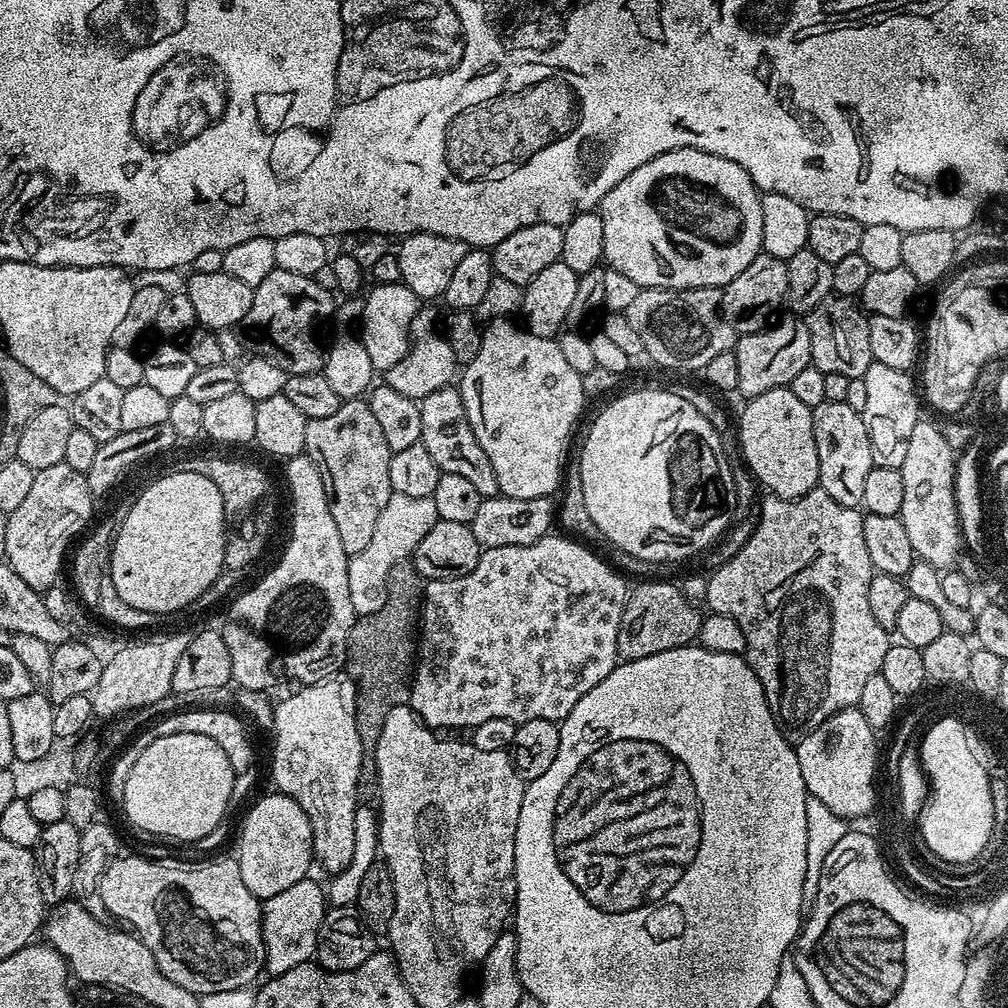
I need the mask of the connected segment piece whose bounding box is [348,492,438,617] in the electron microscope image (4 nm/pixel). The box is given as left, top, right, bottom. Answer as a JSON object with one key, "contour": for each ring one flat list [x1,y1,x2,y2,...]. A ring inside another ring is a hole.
{"contour":[[392,493,390,502,386,502,382,514,378,517,374,534,370,542,358,554,348,557,348,577,350,578,350,602,354,602,357,617,374,614,374,610,386,602,386,578,398,562,409,559,412,552,426,538,430,526,438,519,438,510,431,496,409,498,407,494]]}

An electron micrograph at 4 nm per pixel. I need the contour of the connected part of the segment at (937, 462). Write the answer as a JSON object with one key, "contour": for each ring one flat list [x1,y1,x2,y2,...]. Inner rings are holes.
{"contour":[[922,418,910,434,906,459,899,468,903,483,900,521,906,526,913,553,938,570,951,569,962,553,959,506,956,505,958,452,954,444,953,448,938,425]]}

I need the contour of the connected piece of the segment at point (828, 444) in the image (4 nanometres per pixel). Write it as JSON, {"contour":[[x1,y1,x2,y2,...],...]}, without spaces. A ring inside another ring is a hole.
{"contour":[[824,400,822,406,812,409,812,425,814,426,814,446,818,450,819,488,826,490,826,494,830,494,830,498,834,498,834,502,842,502,842,506,860,508,866,474,870,474,870,470,874,466,870,454,870,434,866,434,866,422,863,415,850,410,850,406,844,400,842,402]]}

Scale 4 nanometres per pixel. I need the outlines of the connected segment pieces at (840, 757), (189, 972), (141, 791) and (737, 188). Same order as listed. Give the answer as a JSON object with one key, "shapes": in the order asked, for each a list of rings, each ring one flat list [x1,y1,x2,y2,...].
{"shapes":[[[859,707,843,708,842,711,826,718,812,732,804,733,795,745,798,766,802,766,802,782,808,795,818,798,818,802,830,806,834,814,844,817,849,822,855,821,855,816,864,816,868,811,873,811,878,801,878,765,873,761,871,732,868,732,867,725,864,725,861,717]],[[235,855,216,856,213,860,147,860,144,856,123,856,107,864,100,879,105,913,109,917,117,916,124,923,121,925,140,937,170,982,201,997,222,990,248,988,251,980,265,971,262,901,246,890]],[[166,734,159,736,134,762,134,770,124,780,124,812,136,828,168,840,204,840,224,820,224,811,232,800,232,787,238,780,222,746,202,734]],[[675,148,650,158,638,170,626,174,614,190,600,199,604,260,607,267,622,270,642,290,646,288,724,289,762,250,762,193,750,174,722,158,693,148]]]}

